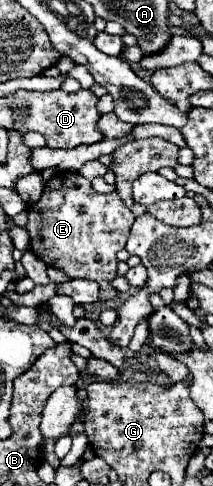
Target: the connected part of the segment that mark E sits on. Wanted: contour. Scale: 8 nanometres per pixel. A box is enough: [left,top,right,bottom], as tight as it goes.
[26,171,134,303]

